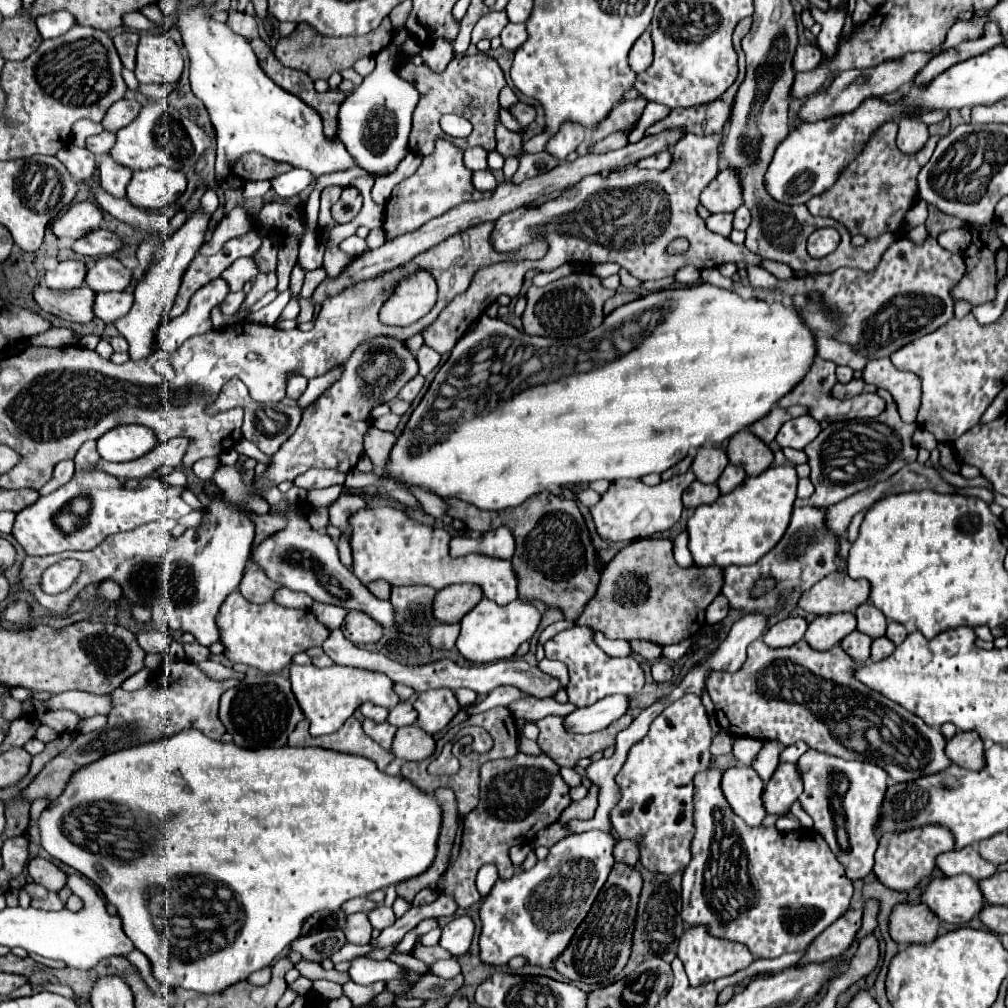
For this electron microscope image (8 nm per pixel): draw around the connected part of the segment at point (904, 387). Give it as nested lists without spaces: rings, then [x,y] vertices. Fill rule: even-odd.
[[[874,359],[864,367],[862,379],[866,383],[890,391],[898,406],[901,419],[908,423],[916,421],[916,411],[920,406],[920,391],[922,391],[922,381],[918,381],[916,373],[896,369],[890,359]]]

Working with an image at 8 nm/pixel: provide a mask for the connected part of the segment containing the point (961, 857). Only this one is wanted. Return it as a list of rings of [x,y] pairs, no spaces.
[[[968,845],[966,849],[960,849],[960,851],[954,849],[950,853],[938,855],[936,867],[948,877],[966,873],[974,879],[982,879],[982,877],[990,877],[990,875],[996,873],[996,865],[984,861],[974,845]]]

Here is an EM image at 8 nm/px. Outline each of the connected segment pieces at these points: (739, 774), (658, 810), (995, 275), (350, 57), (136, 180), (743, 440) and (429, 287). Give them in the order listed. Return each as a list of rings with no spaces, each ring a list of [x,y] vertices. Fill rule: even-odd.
[[[730,767],[722,775],[722,793],[732,807],[732,811],[744,819],[746,825],[758,827],[766,817],[766,811],[760,801],[764,789],[762,779],[752,767]]]
[[[686,695],[668,705],[656,721],[650,725],[650,731],[640,743],[630,747],[624,767],[616,775],[616,785],[620,789],[620,801],[610,811],[610,823],[620,839],[638,841],[640,863],[644,869],[652,873],[674,875],[684,871],[690,863],[690,845],[694,839],[694,805],[692,805],[692,777],[698,771],[710,767],[710,743],[712,743],[712,729],[708,723],[708,713],[702,705],[698,695]]]
[[[966,227],[974,243],[962,255],[966,261],[966,277],[954,287],[954,299],[968,299],[974,305],[992,301],[996,281],[1006,275],[1006,259],[998,259],[998,239],[992,239],[982,227]]]
[[[388,17],[382,21],[382,25],[378,29],[370,31],[368,35],[362,35],[362,37],[344,37],[344,39],[334,39],[334,37],[320,35],[310,25],[298,23],[296,29],[288,37],[280,39],[276,53],[278,53],[278,59],[280,59],[282,65],[286,65],[290,69],[300,69],[300,71],[308,73],[312,81],[316,81],[316,79],[328,79],[332,73],[352,67],[362,57],[374,57],[390,41],[392,41],[392,25],[390,25]]]
[[[154,167],[136,171],[128,183],[128,199],[142,209],[164,209],[172,205],[186,189],[186,177],[182,171]]]
[[[738,431],[728,443],[728,459],[732,465],[746,469],[746,475],[760,475],[772,465],[774,455],[770,447],[750,431]]]
[[[426,271],[406,277],[402,285],[394,285],[394,293],[384,301],[380,309],[382,323],[410,325],[426,315],[436,301],[436,281]]]

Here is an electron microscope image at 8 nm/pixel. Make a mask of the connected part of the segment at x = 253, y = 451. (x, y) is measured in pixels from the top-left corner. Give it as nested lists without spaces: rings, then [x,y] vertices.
[[[242,438],[238,443],[235,445],[235,450],[246,457],[254,458],[257,461],[268,465],[270,463],[270,457],[262,453],[256,445],[252,442],[248,441],[247,439]]]

